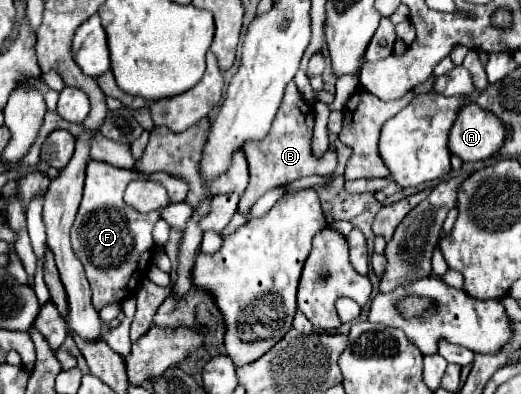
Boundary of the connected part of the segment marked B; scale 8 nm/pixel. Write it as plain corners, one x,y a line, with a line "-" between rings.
289,82
269,134
261,142
247,142
243,146
243,152
245,152
247,162
249,162
249,176
251,178
249,178
249,186
245,188
245,192
241,194
241,200
239,200
239,210
241,212
251,210
251,206
267,190
271,190
275,186
289,184
289,182
293,182
297,178
303,178
303,176
313,176
313,174
331,176
335,172
337,154
333,150
327,150
323,154
323,158
319,158
319,160
313,154
313,150
311,150
313,128
315,128
315,108
313,108
313,104
305,102
301,92
297,90
295,82

